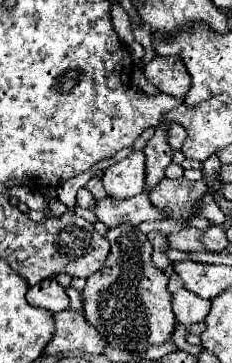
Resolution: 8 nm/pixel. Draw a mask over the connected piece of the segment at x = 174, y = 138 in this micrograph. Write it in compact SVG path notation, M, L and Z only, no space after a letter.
M173 123L173 125L171 125L171 129L169 129L169 137L167 137L167 143L169 143L169 147L173 147L173 149L181 149L181 145L183 145L185 137L187 137L185 129L183 129L181 125Z

